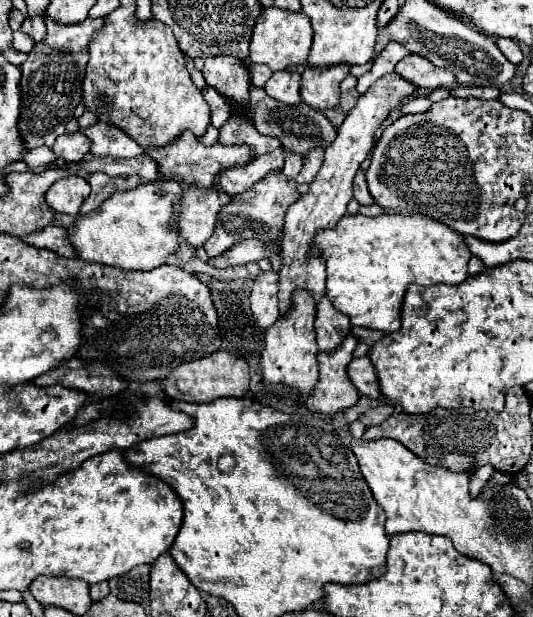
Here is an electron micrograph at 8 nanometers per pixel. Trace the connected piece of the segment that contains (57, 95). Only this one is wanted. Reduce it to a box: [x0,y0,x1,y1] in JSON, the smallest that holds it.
[19,17,105,151]

